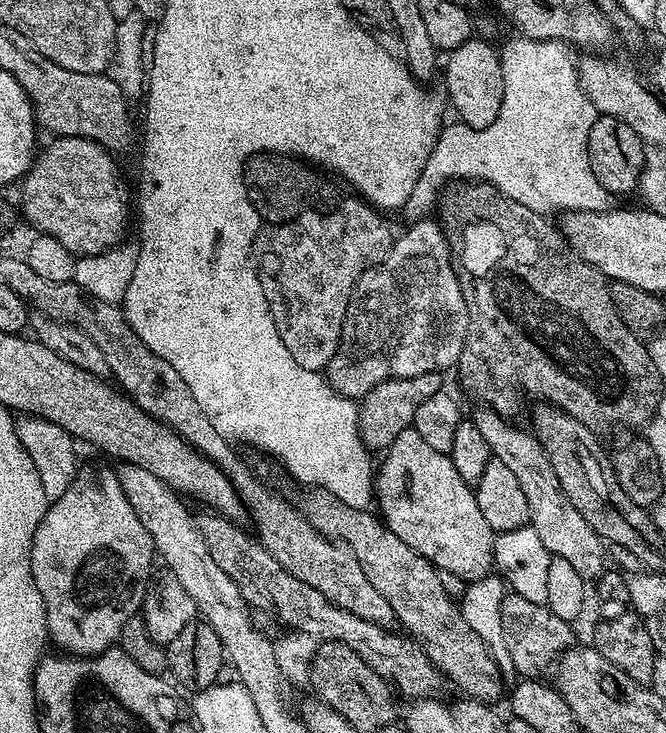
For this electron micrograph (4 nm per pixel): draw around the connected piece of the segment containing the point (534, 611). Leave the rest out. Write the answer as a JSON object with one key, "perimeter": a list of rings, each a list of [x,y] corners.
{"perimeter":[[[515,594],[505,595],[500,603],[500,617],[502,618],[502,638],[506,650],[512,659],[513,669],[524,678],[532,678],[537,674],[553,667],[560,657],[573,647],[573,625],[551,612],[547,604],[530,602]]]}

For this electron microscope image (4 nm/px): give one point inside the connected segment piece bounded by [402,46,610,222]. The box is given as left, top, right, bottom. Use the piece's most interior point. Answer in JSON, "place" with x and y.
{"place":[536,152]}

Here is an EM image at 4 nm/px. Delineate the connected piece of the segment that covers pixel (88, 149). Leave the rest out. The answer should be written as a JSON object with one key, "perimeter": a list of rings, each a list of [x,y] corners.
{"perimeter":[[[57,136],[49,139],[49,144],[39,149],[38,155],[32,161],[32,167],[28,169],[28,173],[24,175],[20,188],[20,204],[19,211],[36,227],[37,233],[45,236],[52,236],[58,242],[62,242],[62,246],[66,246],[66,250],[70,250],[72,255],[79,258],[82,256],[97,256],[102,254],[108,248],[114,248],[117,244],[125,239],[124,231],[128,228],[128,200],[124,197],[124,188],[120,185],[120,172],[116,169],[113,153],[101,146],[98,142],[87,140],[81,136]]]}

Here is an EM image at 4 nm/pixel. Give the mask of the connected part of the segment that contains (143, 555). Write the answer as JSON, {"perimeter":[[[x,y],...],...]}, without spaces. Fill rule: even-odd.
{"perimeter":[[[81,467],[62,498],[49,503],[42,522],[38,522],[38,530],[34,530],[30,550],[34,582],[45,602],[48,640],[56,643],[61,653],[81,658],[98,656],[113,647],[120,639],[122,626],[141,611],[152,560],[152,539],[146,534],[146,526],[138,522],[138,514],[134,514],[130,502],[126,502],[119,475],[113,469],[111,472],[108,468]]]}

